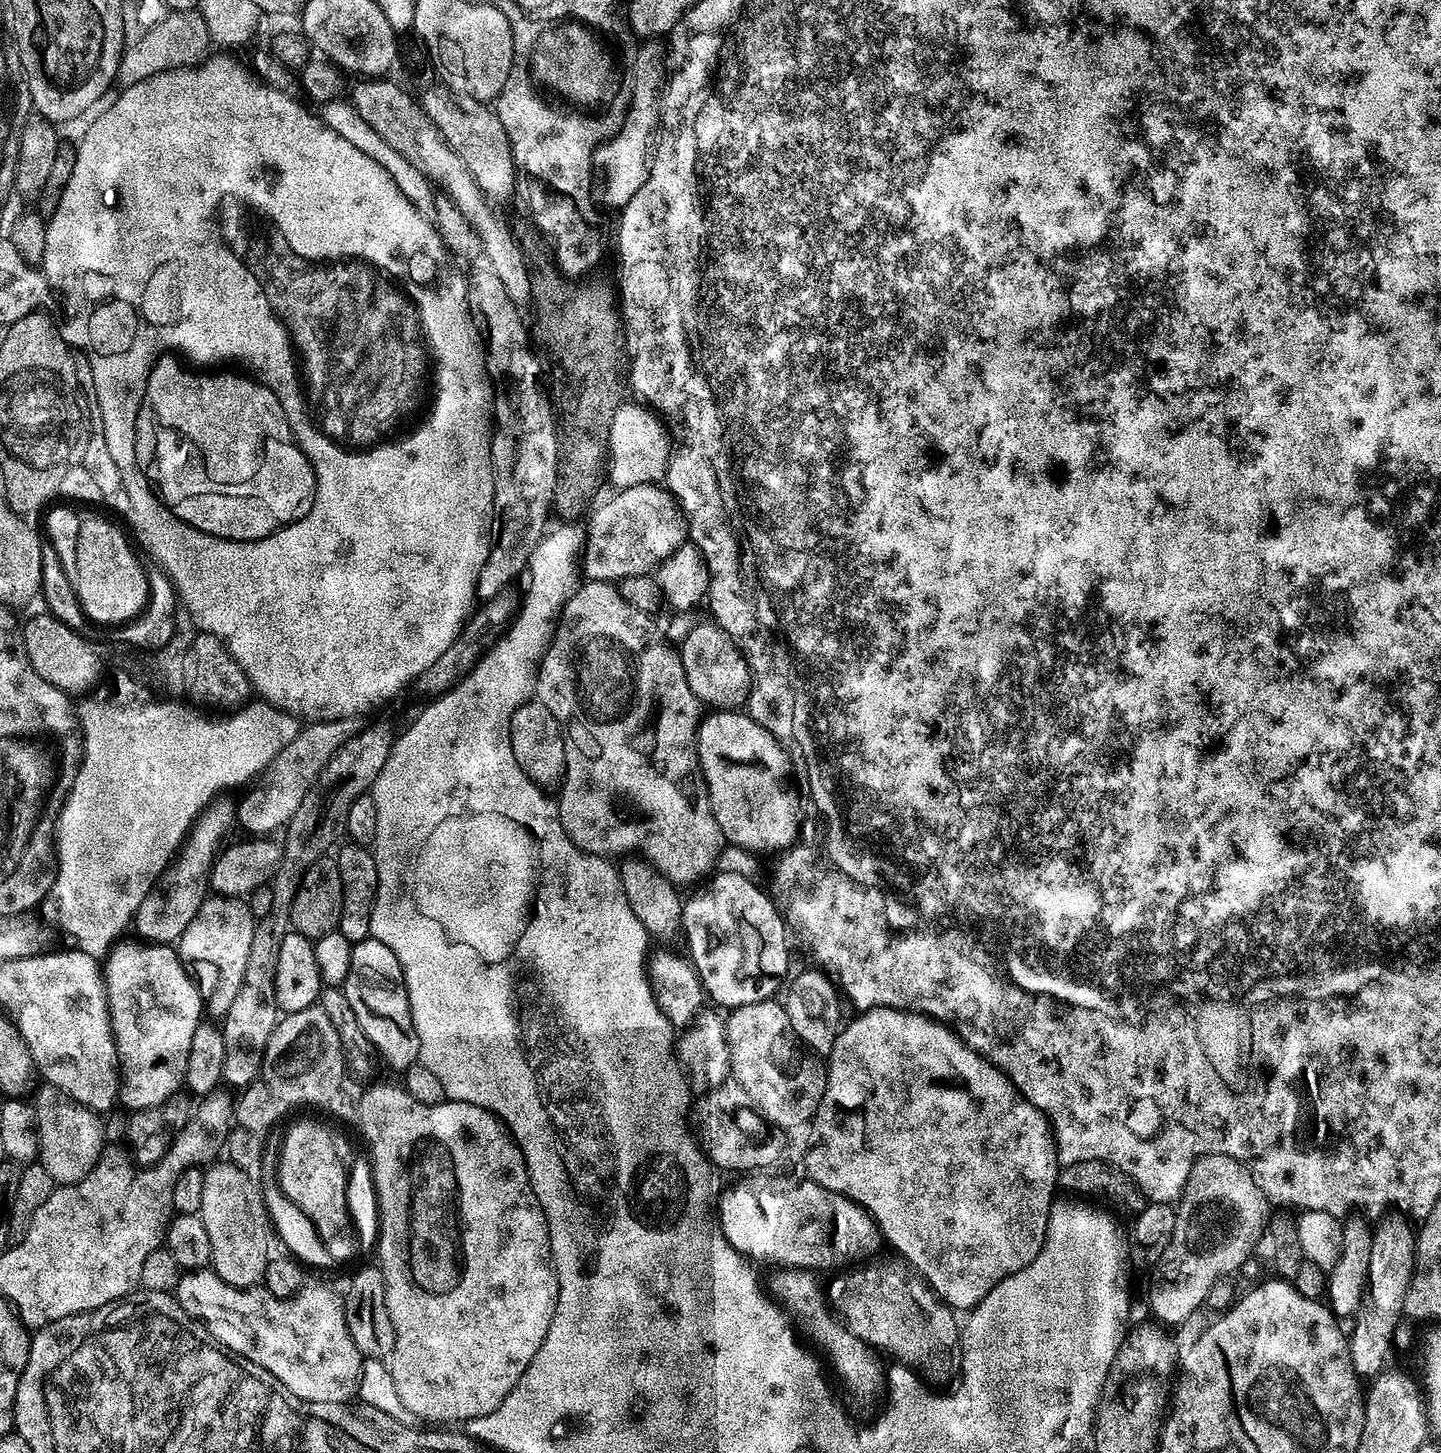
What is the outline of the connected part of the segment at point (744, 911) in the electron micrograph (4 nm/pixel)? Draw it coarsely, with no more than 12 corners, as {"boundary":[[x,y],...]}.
{"boundary":[[740,870],[678,919],[707,999],[775,997],[785,917]]}

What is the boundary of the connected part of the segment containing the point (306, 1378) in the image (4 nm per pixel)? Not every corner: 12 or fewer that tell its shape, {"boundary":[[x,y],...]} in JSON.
{"boundary":[[215,1272],[174,1295],[229,1352],[290,1394],[357,1395],[343,1299],[308,1282],[280,1300]]}

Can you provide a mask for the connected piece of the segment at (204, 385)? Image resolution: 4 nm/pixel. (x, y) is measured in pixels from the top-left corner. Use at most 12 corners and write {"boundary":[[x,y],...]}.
{"boundary":[[153,364],[136,461],[223,540],[301,520],[316,475],[272,393]]}

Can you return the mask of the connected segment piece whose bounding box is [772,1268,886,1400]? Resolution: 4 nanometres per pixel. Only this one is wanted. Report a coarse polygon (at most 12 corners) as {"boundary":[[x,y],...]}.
{"boundary":[[803,1268],[772,1276],[775,1303],[824,1351],[845,1390],[886,1388],[877,1349],[837,1319]]}

